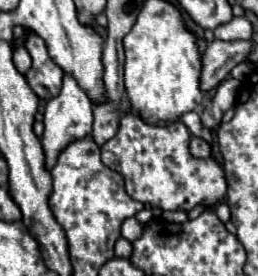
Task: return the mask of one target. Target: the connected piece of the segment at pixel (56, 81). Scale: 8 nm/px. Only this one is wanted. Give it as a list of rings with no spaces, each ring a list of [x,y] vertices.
[[[31,32],[23,40],[23,46],[27,48],[27,52],[31,54],[31,60],[33,60],[29,72],[25,74],[29,86],[41,100],[55,98],[61,92],[63,70],[57,64],[53,64],[53,60],[49,58],[45,40],[41,36],[37,36],[35,32]]]

